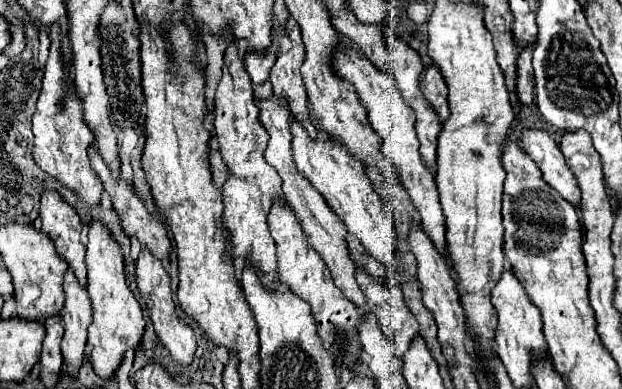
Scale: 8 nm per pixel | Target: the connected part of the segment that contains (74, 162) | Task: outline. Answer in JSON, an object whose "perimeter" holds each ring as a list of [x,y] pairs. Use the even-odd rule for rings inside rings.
{"perimeter":[[[51,31],[51,53],[45,65],[43,87],[37,99],[37,109],[31,127],[35,135],[33,159],[41,171],[55,177],[67,189],[71,189],[87,209],[93,209],[101,203],[103,197],[103,187],[99,187],[99,179],[91,169],[87,155],[87,149],[93,143],[93,135],[87,131],[87,125],[83,123],[83,107],[79,99],[75,99],[75,87],[71,87],[71,83],[67,83],[67,99],[63,109],[59,109],[57,105],[61,97],[63,97],[63,61],[59,53],[59,39],[55,39],[55,31]]]}

